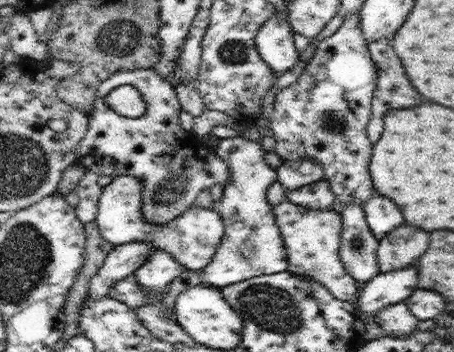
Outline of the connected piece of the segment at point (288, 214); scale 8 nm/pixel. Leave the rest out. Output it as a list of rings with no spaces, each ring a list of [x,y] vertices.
[[[285,199],[274,205],[274,218],[285,243],[288,270],[297,275],[314,277],[338,300],[356,303],[360,290],[355,278],[346,272],[339,254],[343,224],[338,207],[328,210],[310,209]]]

